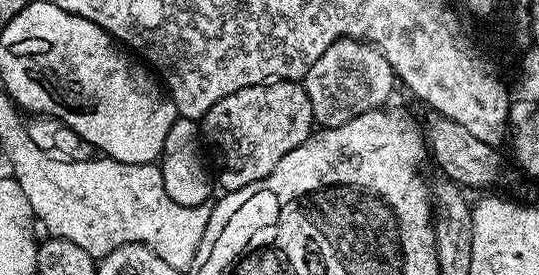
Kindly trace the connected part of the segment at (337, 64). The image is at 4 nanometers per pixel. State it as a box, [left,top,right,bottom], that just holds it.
[301,39,397,128]

